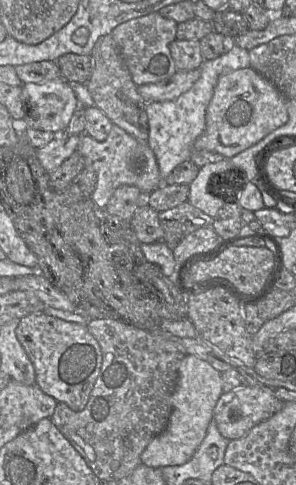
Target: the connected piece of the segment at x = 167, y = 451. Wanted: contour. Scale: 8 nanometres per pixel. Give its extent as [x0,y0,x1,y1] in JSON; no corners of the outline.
[141,355,223,468]

